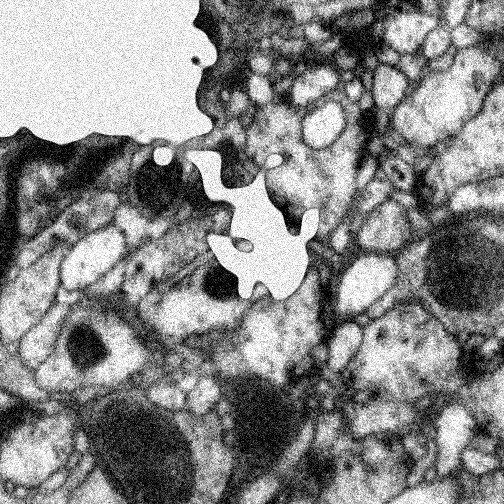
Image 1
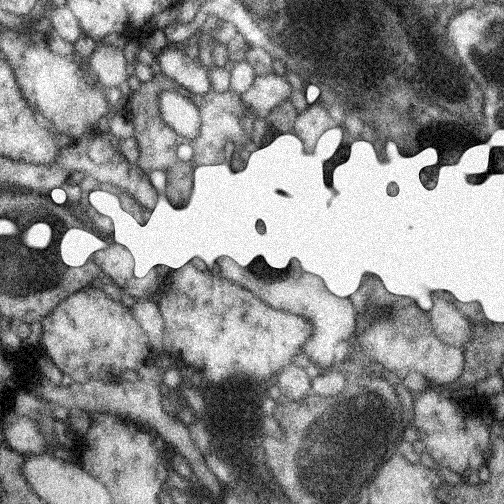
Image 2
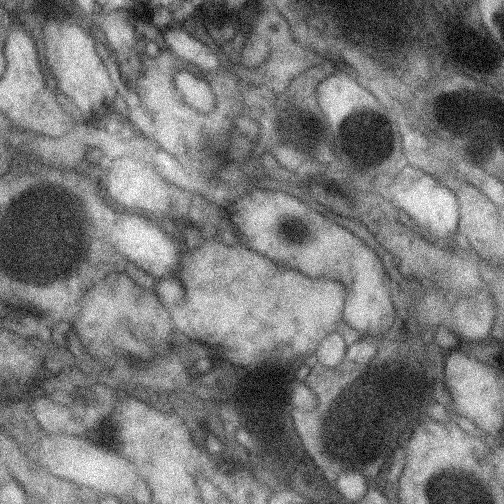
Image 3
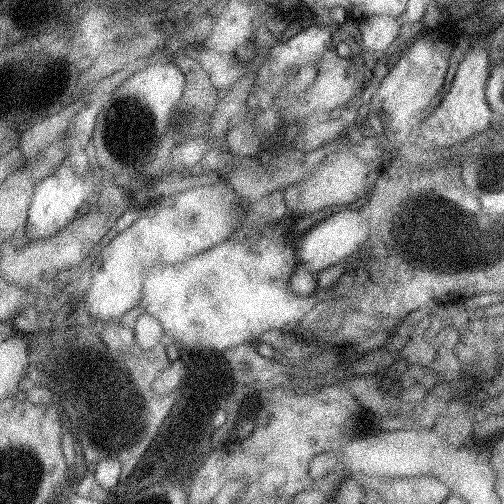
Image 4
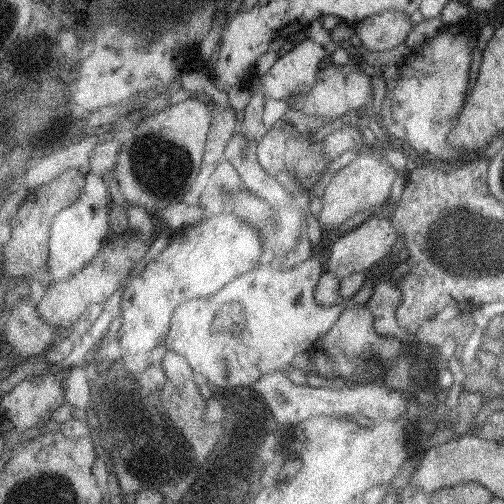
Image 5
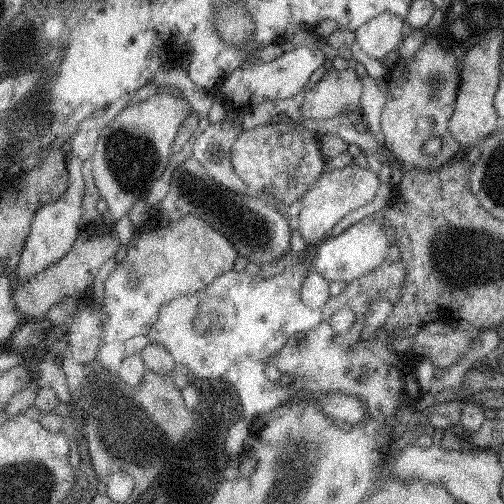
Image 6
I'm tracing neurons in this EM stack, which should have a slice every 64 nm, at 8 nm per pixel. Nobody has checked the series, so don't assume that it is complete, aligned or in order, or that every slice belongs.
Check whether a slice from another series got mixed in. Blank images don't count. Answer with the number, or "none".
none

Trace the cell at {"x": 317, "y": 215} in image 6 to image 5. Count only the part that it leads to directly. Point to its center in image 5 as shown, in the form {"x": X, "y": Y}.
{"x": 366, "y": 185}

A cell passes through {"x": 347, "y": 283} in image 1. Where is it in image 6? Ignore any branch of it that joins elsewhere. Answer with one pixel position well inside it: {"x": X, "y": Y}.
{"x": 357, "y": 252}

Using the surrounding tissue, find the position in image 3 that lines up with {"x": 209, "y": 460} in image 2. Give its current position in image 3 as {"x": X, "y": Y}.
{"x": 240, "y": 434}

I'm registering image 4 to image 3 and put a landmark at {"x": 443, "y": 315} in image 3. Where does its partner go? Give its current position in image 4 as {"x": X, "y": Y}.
{"x": 31, "y": 300}

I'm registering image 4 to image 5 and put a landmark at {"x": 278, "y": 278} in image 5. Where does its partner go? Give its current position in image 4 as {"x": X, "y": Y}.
{"x": 252, "y": 258}

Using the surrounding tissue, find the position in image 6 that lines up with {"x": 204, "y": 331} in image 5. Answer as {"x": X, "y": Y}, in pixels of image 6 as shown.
{"x": 188, "y": 324}

